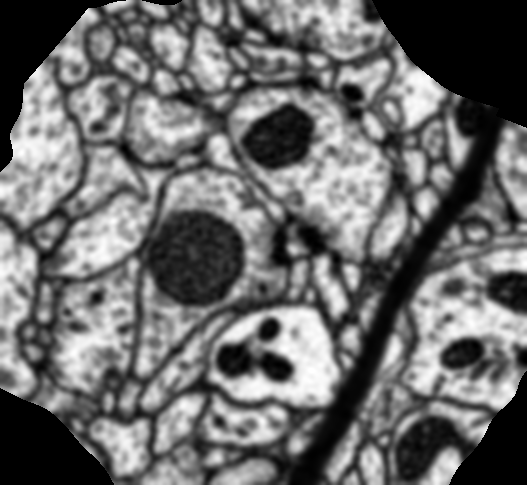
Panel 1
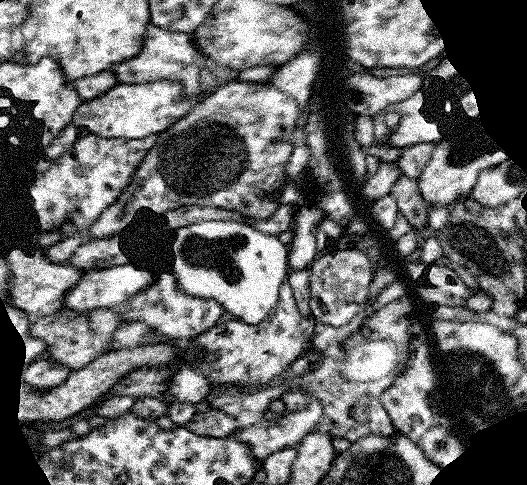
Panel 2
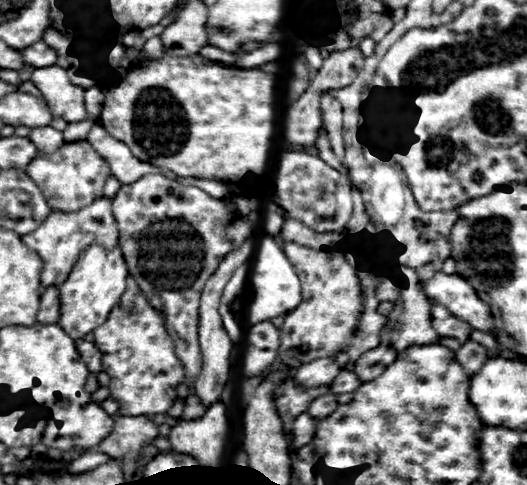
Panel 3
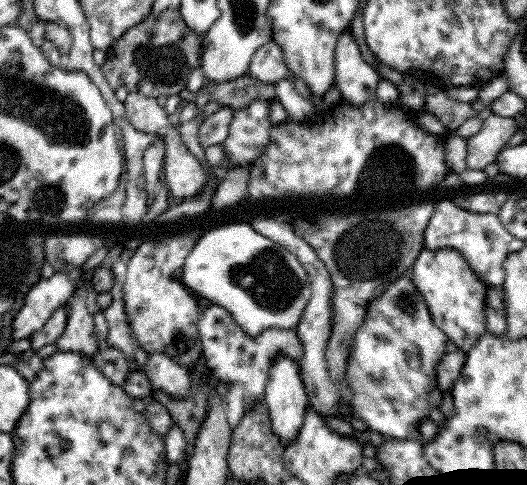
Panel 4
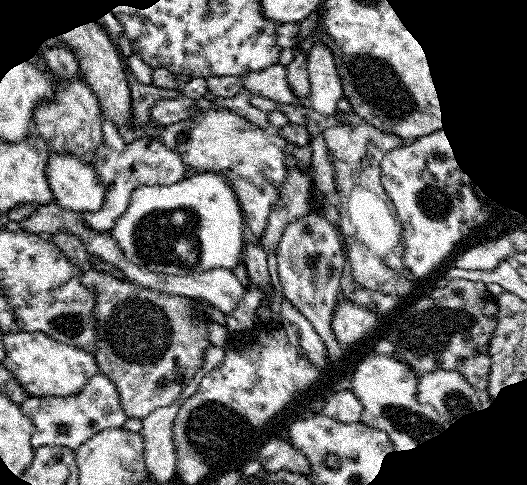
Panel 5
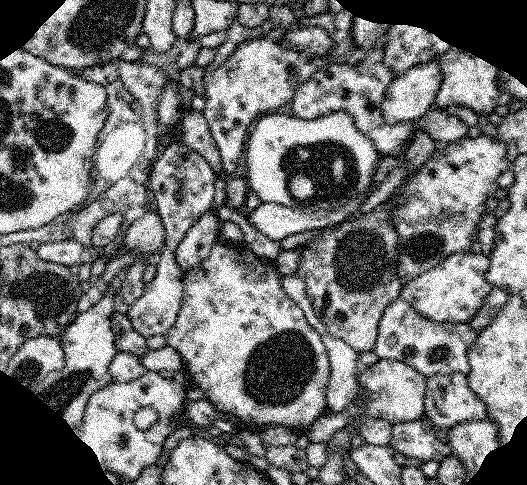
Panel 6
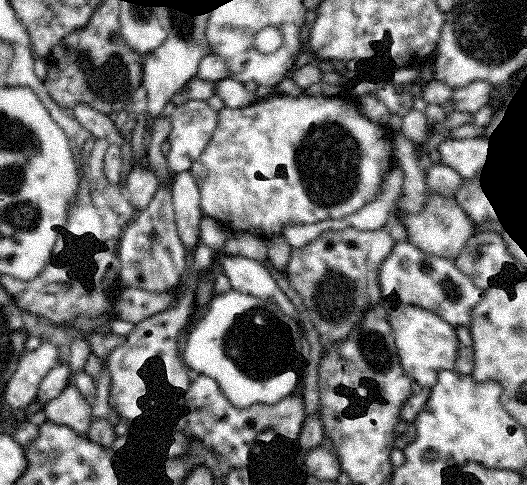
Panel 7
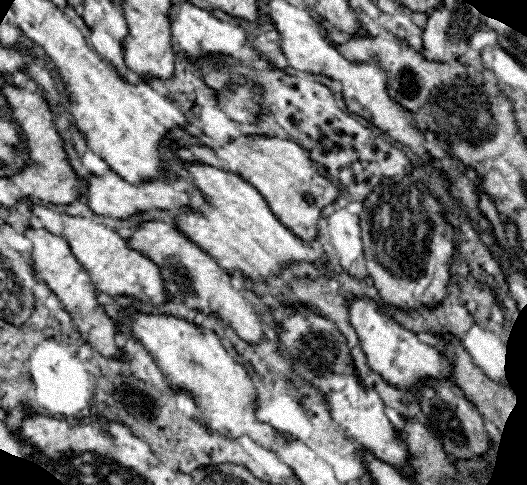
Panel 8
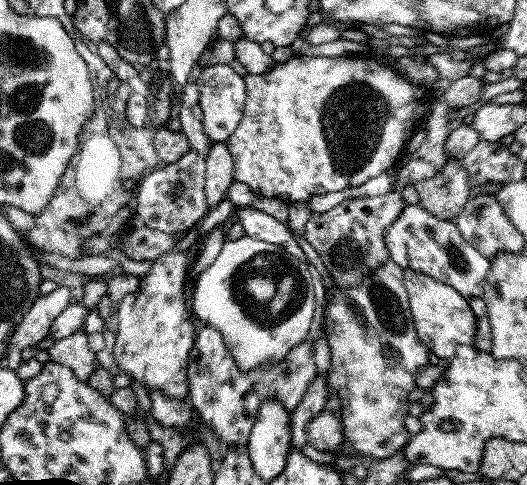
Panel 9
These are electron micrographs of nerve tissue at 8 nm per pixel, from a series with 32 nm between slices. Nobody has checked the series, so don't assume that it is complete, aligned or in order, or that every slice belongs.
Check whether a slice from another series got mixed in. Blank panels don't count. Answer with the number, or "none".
8

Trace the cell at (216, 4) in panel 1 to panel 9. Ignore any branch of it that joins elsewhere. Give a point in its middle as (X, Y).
(500, 61)

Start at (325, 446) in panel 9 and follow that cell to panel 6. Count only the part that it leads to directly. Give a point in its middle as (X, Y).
(438, 124)

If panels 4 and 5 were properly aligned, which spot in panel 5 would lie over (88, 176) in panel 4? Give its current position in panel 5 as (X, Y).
(432, 247)

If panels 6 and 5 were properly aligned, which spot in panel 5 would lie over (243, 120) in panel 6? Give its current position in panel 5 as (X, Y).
(236, 175)

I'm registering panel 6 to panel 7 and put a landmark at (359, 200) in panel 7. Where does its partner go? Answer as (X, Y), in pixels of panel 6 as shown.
(323, 362)

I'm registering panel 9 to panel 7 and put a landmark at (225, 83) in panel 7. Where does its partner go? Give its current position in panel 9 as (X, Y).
(244, 45)

